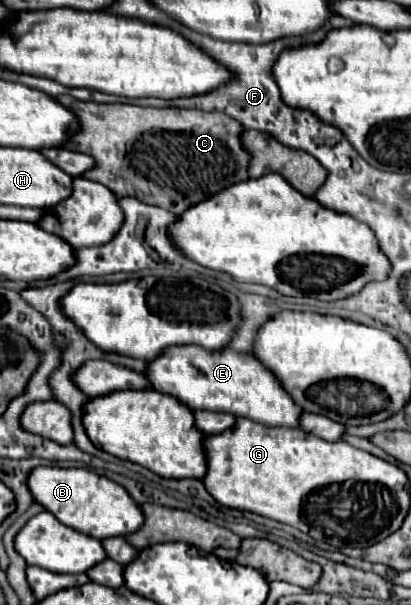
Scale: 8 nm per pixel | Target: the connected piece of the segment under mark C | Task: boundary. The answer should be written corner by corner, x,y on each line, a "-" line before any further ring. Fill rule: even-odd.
73,100
69,108
77,114
83,132
75,134
67,142
67,148
93,156
97,166
89,170
85,178
109,186
119,196
137,196
145,204
181,214
201,200
249,178
249,152
241,142
245,128
223,112
187,108
147,110
131,104
97,104
79,100

